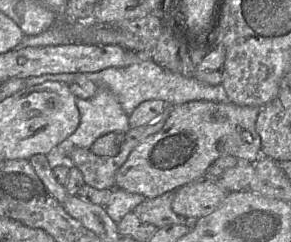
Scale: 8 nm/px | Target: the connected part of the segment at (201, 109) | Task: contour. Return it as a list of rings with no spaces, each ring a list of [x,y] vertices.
[[[204,100],[190,101],[172,107],[163,127],[141,141],[118,169],[115,187],[143,195],[146,199],[155,198],[202,179],[209,166],[221,156],[231,155],[254,165],[261,157],[260,137],[255,129],[261,107],[263,106],[241,106],[232,102],[218,103]]]

